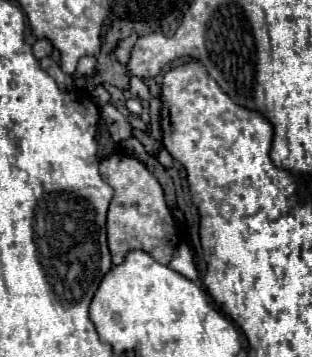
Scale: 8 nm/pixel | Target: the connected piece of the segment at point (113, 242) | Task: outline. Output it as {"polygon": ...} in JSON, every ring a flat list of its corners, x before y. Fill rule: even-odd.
{"polygon":[[112,154,100,164,100,174,106,184,114,188,114,198,108,208,108,246,112,254,112,264,122,264,128,252,144,250,160,264,172,260,172,252,178,246,178,232,174,218,166,206,160,182,148,172,148,168,130,154]]}

